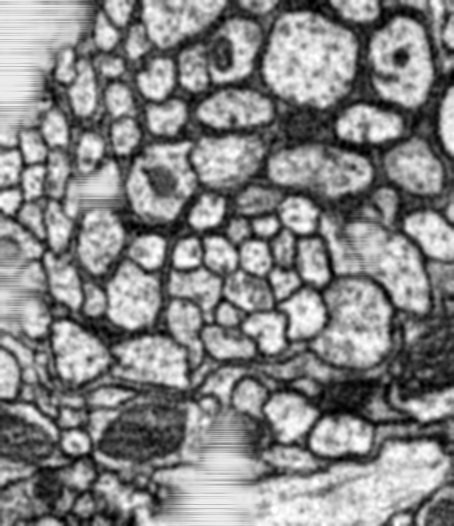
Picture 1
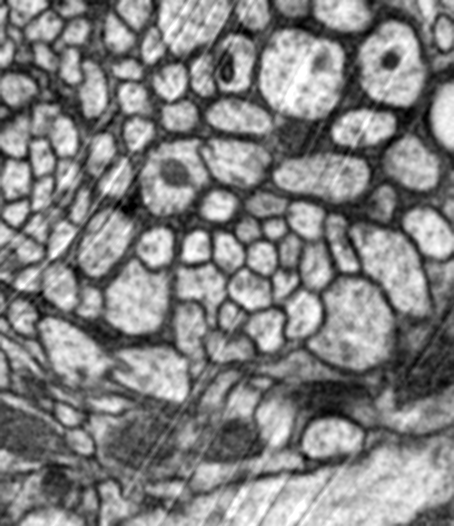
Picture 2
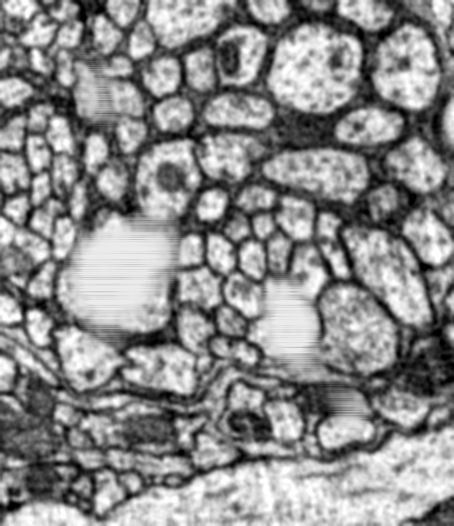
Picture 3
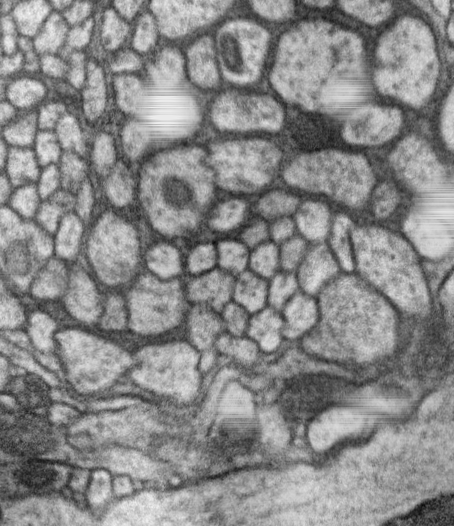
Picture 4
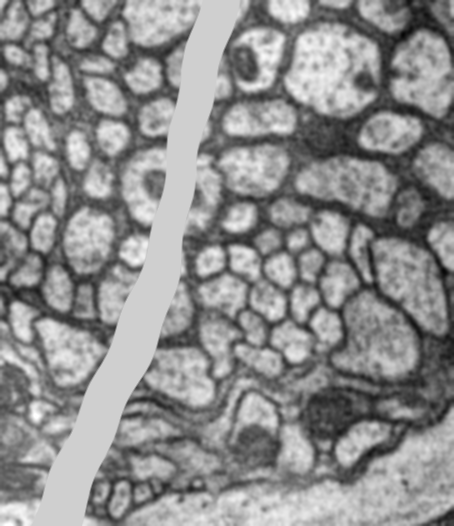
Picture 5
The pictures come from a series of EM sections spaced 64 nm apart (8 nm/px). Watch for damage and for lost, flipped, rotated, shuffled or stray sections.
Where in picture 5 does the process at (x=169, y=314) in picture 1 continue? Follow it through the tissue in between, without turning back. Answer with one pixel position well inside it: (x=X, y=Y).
(x=218, y=337)

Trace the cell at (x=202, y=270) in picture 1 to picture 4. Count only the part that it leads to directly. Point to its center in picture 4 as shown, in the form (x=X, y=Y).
(x=214, y=286)

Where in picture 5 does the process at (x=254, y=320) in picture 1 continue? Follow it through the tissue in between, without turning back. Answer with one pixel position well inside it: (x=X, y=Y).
(x=297, y=344)

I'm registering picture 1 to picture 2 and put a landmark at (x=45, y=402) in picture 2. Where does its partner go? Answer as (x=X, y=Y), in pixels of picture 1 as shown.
(x=47, y=409)

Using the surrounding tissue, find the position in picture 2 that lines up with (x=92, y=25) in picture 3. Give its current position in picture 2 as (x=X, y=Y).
(x=103, y=26)

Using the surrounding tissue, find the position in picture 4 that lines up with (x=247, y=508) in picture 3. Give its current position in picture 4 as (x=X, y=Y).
(x=234, y=520)

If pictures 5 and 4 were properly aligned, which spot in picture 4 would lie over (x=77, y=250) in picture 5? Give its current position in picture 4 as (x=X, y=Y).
(x=104, y=260)

